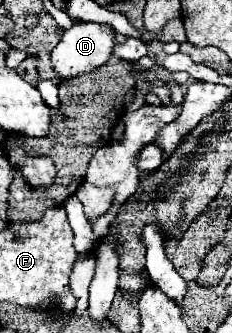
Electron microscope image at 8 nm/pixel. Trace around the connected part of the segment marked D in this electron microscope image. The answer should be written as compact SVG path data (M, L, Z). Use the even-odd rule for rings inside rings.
M79 23L67 29L51 51L53 71L61 81L89 73L109 59L111 45L115 45L115 39L109 25Z

